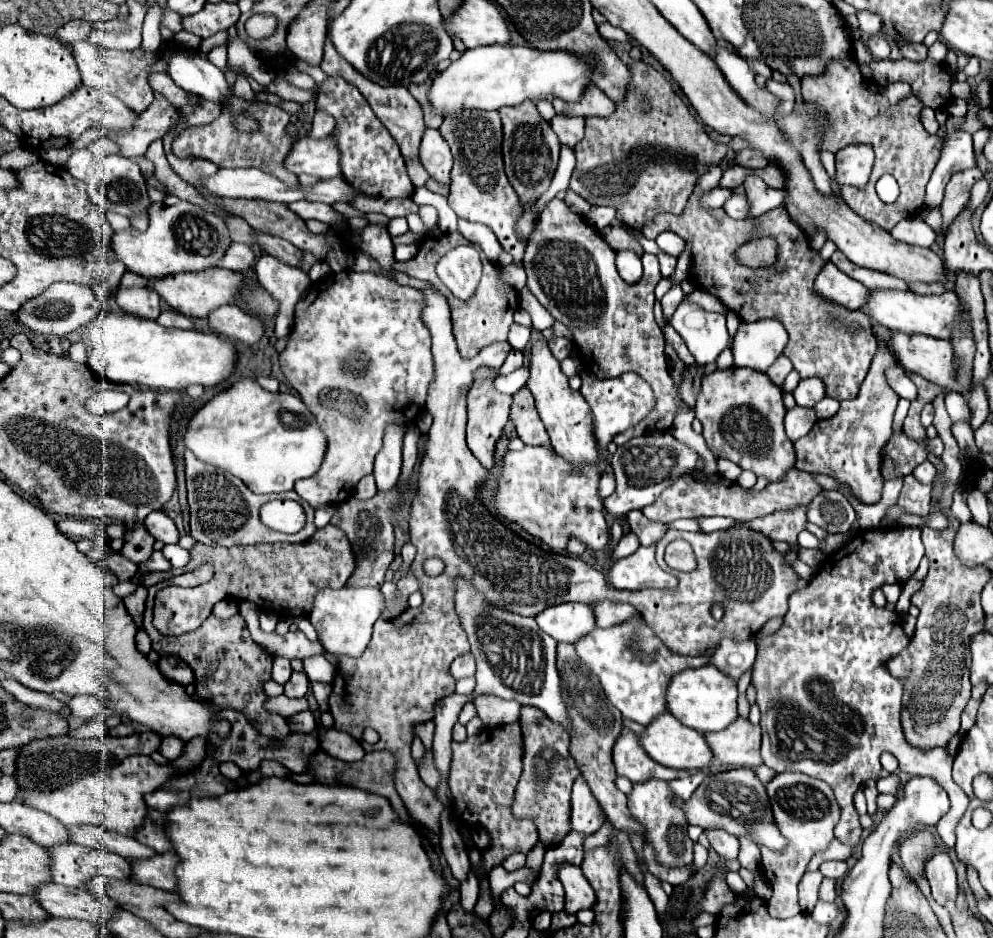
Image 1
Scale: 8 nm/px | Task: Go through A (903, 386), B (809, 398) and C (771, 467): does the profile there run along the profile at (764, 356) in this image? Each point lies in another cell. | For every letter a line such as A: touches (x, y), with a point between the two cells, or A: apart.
A: apart
B: apart
C: touches (751, 368)

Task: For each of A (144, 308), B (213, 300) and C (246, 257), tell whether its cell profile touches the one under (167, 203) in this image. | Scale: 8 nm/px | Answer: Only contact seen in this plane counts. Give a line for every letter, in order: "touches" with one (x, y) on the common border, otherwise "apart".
A: touches (137, 274)
B: touches (181, 271)
C: touches (223, 255)

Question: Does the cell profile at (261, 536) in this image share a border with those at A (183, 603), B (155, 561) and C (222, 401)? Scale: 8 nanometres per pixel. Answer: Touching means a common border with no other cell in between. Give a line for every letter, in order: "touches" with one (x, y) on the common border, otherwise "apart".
A: touches (266, 543)
B: apart
C: touches (229, 472)

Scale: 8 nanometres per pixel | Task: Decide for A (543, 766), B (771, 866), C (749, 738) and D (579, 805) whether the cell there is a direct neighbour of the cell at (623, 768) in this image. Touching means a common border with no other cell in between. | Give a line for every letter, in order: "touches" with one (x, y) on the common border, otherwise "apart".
A: apart
B: apart
C: apart
D: apart

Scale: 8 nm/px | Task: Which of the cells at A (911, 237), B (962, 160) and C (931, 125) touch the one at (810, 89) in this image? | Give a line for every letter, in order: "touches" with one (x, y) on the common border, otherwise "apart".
A: touches (902, 219)
B: touches (929, 178)
C: touches (922, 124)

